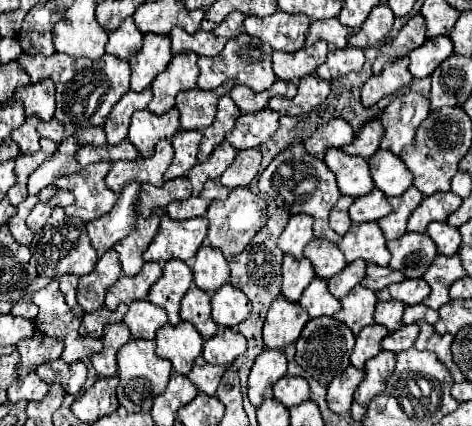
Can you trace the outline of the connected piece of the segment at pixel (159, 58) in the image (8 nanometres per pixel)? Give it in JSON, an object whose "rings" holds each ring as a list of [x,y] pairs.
{"rings":[[[146,34],[144,46],[138,54],[134,54],[128,64],[132,68],[130,88],[140,92],[152,84],[152,80],[166,70],[168,62],[172,60],[170,52],[170,38],[158,34]]]}

